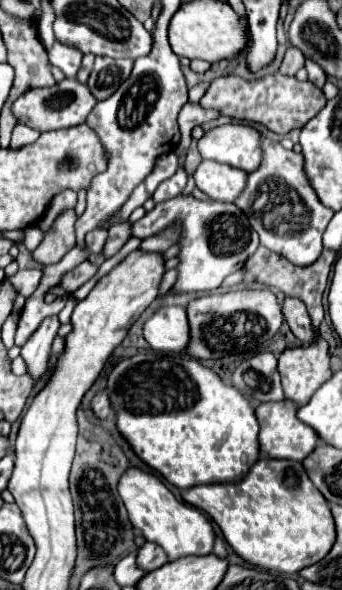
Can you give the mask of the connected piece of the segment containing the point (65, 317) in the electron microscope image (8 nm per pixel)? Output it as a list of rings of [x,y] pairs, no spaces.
[[[73,293],[68,295],[67,303],[62,311],[58,315],[58,319],[61,324],[67,324],[71,321],[72,312],[76,306],[76,299],[73,296]]]

